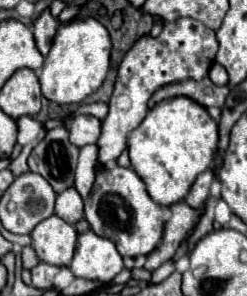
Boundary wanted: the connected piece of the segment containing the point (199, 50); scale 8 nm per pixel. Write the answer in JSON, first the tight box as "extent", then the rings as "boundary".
{"extent":[96,18,218,172],"boundary":[[[178,18],[174,22],[166,22],[156,38],[146,34],[134,42],[134,46],[126,52],[126,56],[120,62],[114,92],[108,100],[108,116],[102,120],[102,134],[96,142],[98,146],[96,172],[102,172],[108,164],[114,164],[126,150],[126,138],[132,130],[138,128],[138,124],[146,116],[150,96],[166,84],[184,82],[188,78],[202,80],[208,74],[210,66],[214,64],[216,50],[218,40],[214,30],[210,30],[208,26],[204,26],[194,18]]]}

